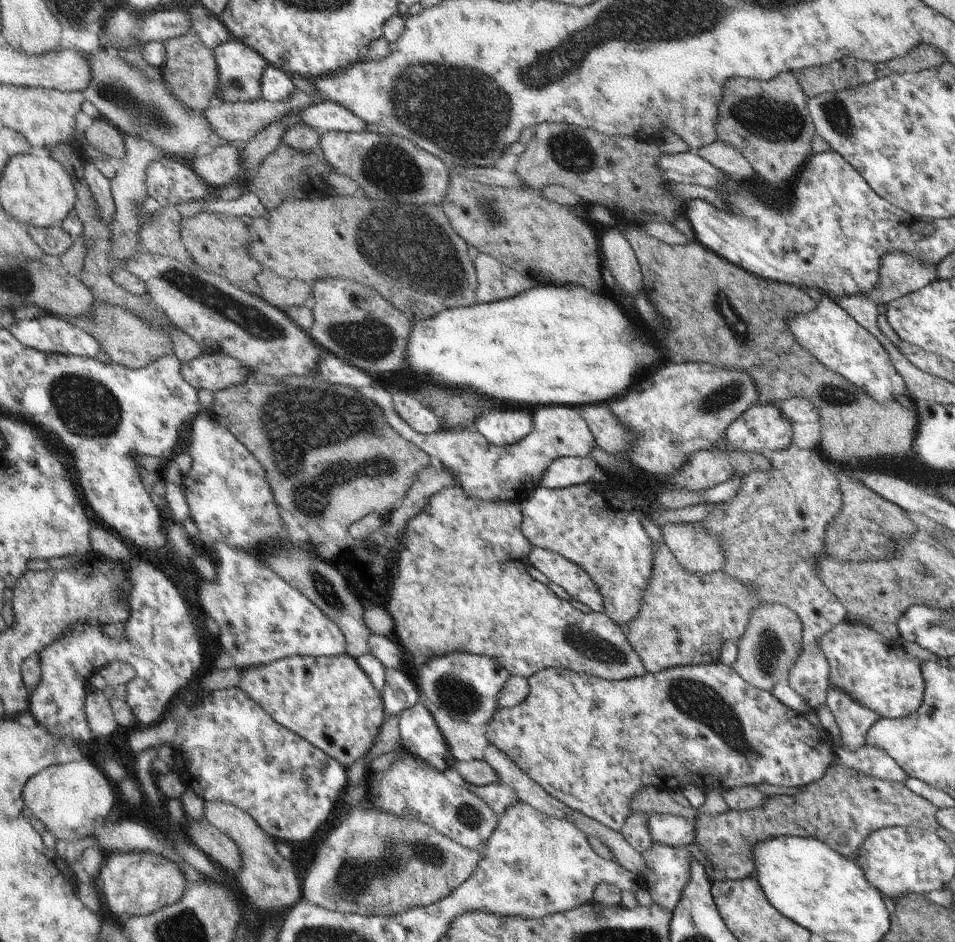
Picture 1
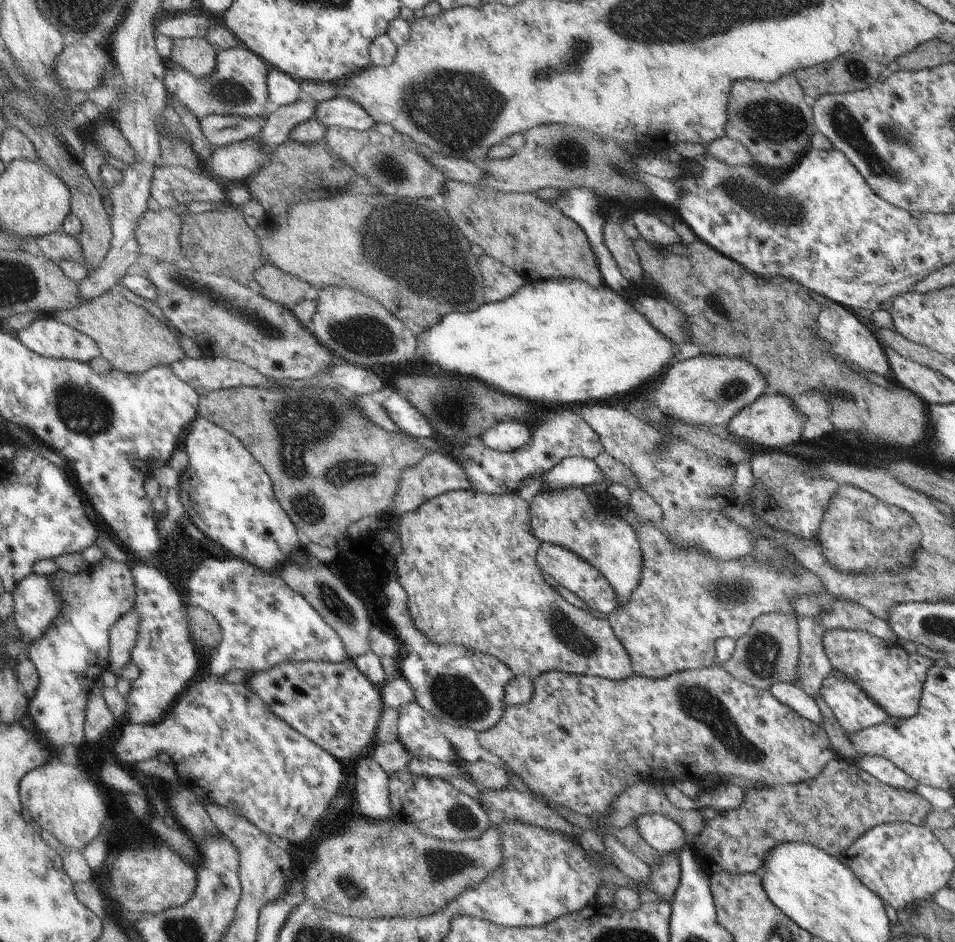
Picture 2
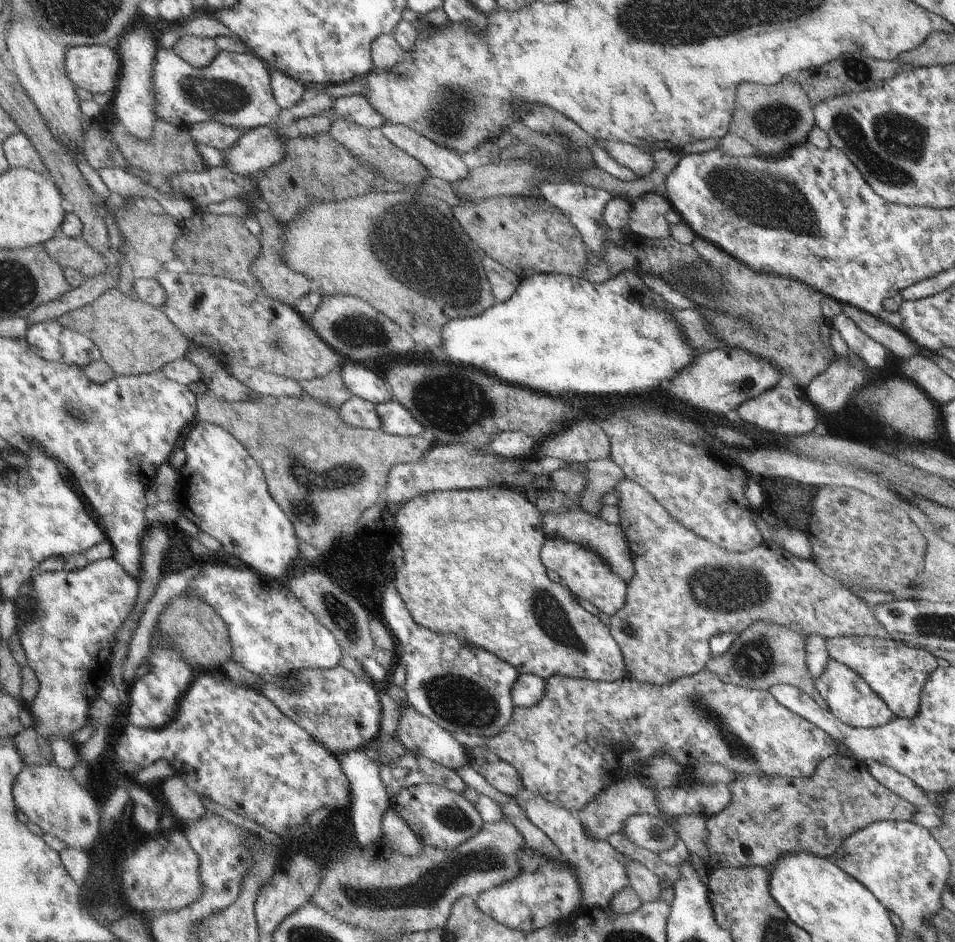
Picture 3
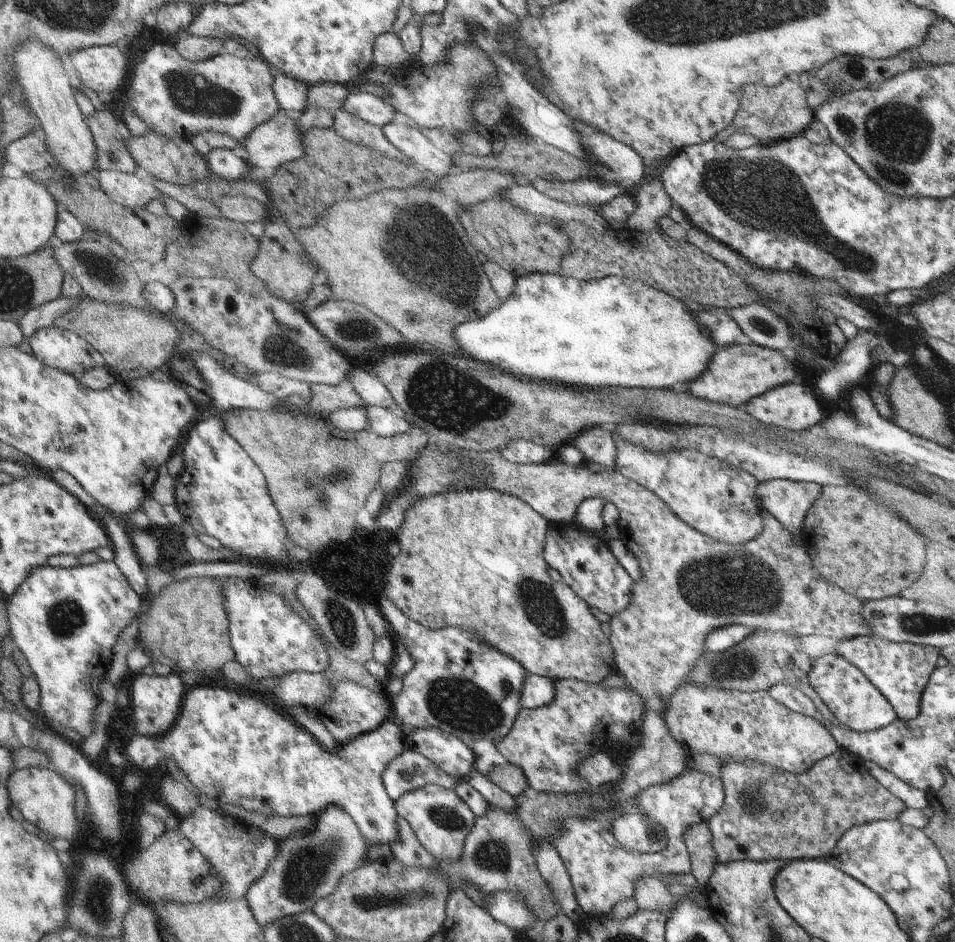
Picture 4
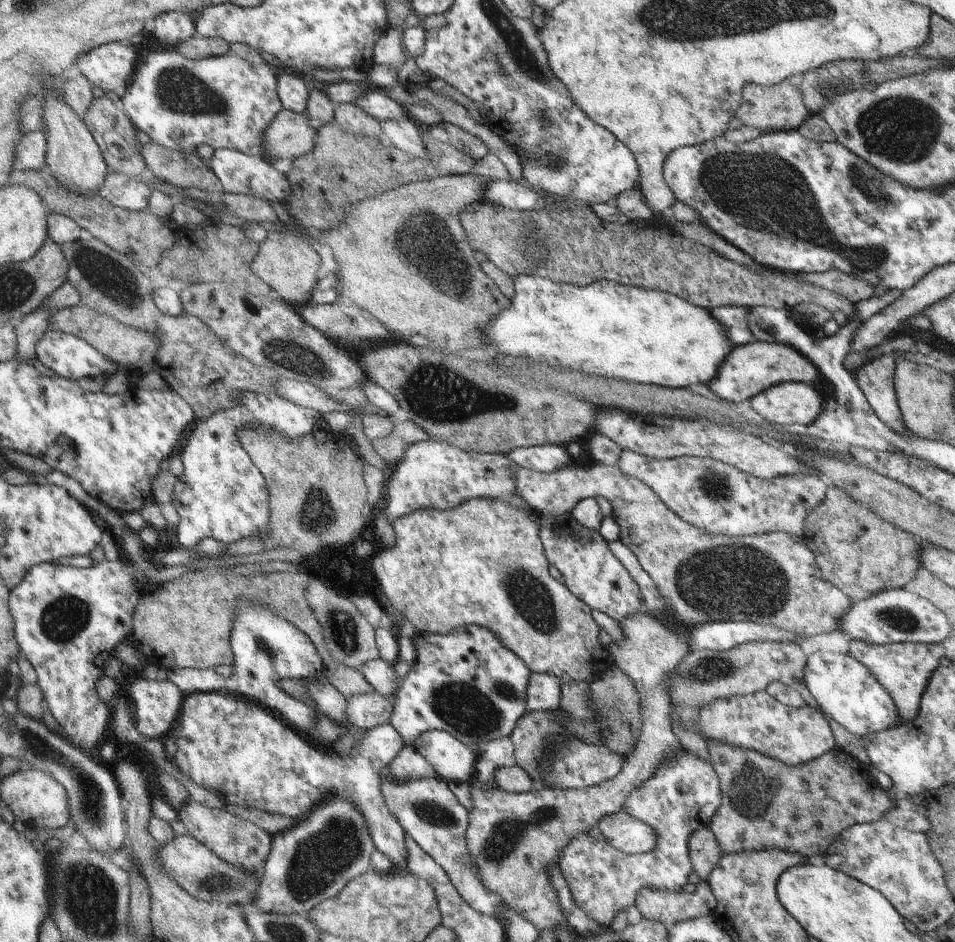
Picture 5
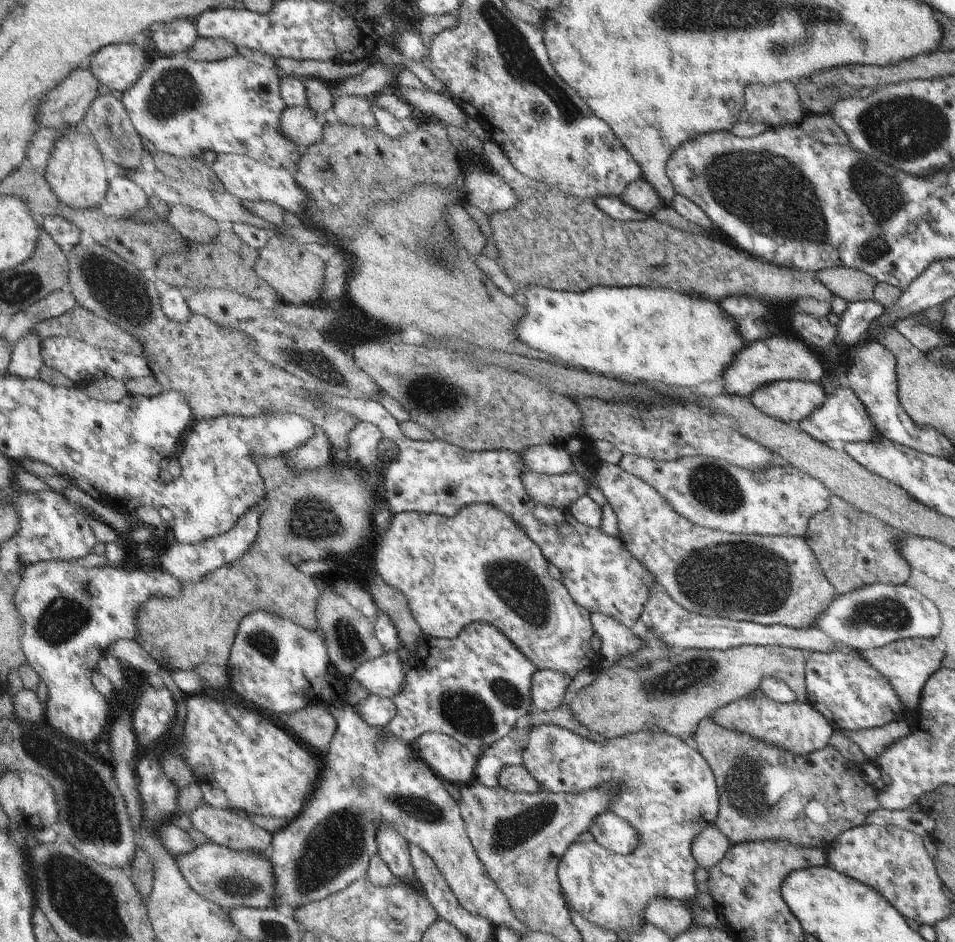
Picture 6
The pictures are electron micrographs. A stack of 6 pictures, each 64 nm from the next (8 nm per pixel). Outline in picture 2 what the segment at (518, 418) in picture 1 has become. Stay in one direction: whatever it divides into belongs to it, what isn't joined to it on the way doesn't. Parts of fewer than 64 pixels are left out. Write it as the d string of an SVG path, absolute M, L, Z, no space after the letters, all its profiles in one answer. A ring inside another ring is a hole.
M505 420L505 422L491 424L491 428L481 432L480 440L491 450L509 452L509 450L517 450L519 446L527 444L529 436L531 436L531 430L527 424Z

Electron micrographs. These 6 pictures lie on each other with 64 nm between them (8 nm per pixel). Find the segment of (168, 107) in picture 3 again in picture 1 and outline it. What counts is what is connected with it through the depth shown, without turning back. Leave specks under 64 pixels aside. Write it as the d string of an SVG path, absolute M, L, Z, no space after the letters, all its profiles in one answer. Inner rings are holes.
M233 38L229 42L223 42L214 49L216 60L219 64L219 101L213 100L212 103L219 102L251 102L251 100L260 100L261 94L261 78L265 75L265 68L269 63L251 46L245 44L240 39Z

